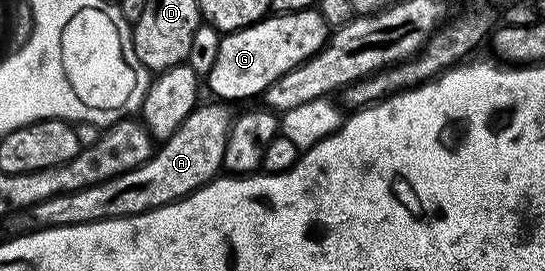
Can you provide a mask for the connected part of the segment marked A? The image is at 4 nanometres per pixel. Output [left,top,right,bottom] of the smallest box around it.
[28,103,232,229]

